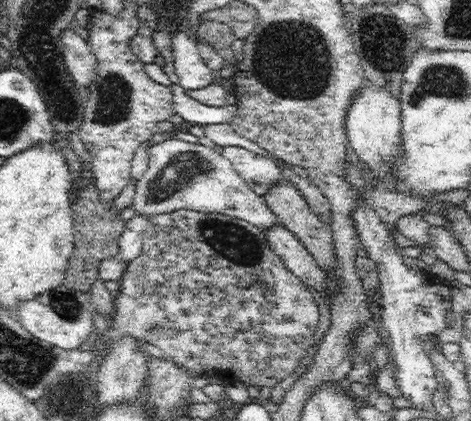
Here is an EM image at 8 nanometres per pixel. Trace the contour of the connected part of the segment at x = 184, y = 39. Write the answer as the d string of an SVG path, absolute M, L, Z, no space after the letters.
M197 23L188 24L171 36L176 79L180 86L192 90L204 88L215 80L215 71L208 67L199 53L197 27Z

